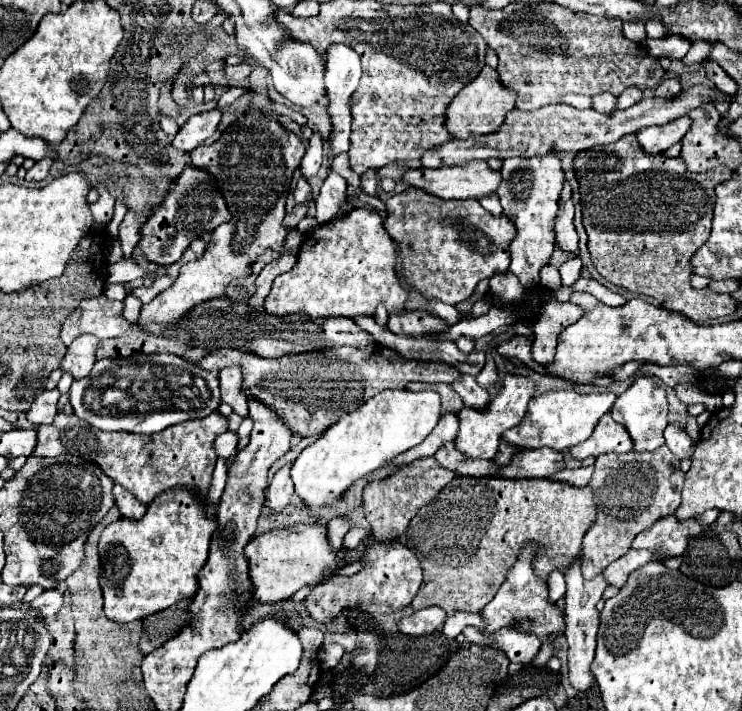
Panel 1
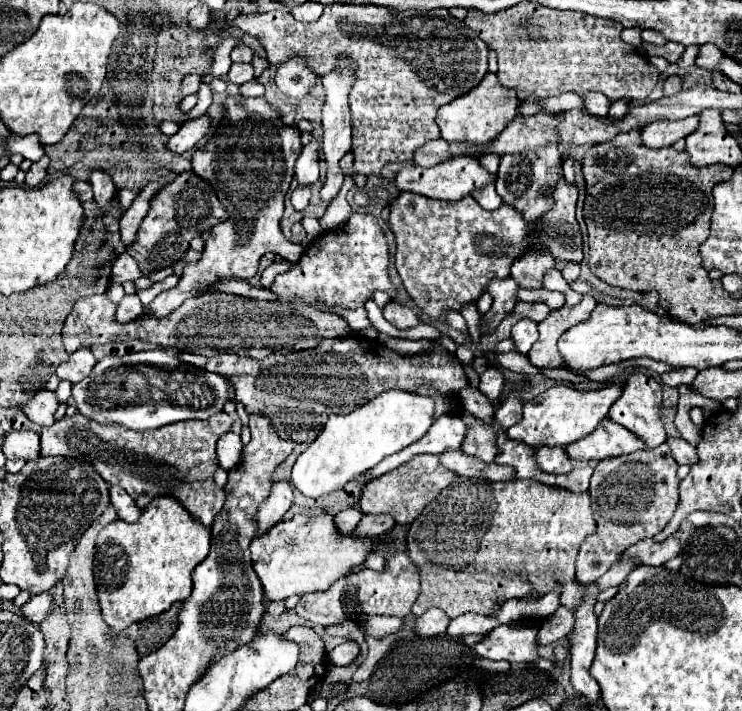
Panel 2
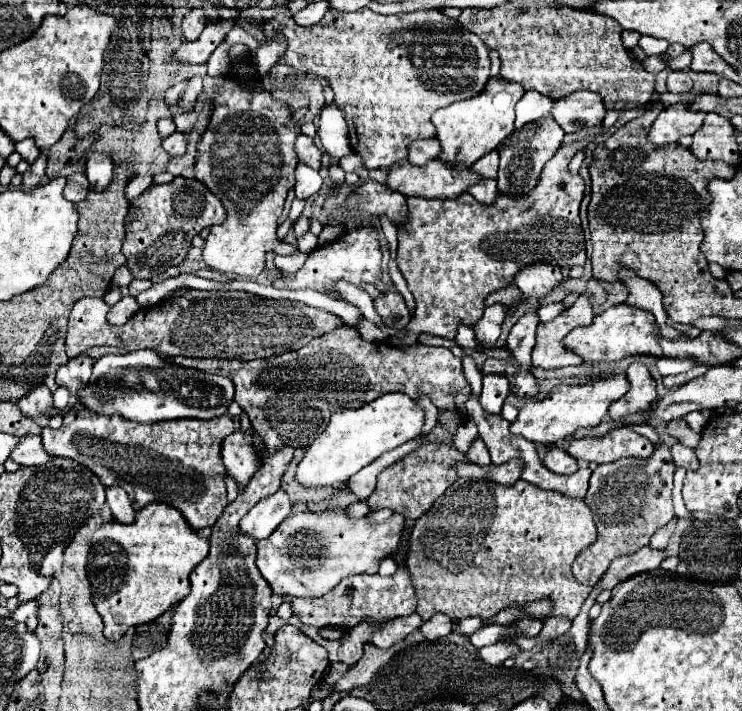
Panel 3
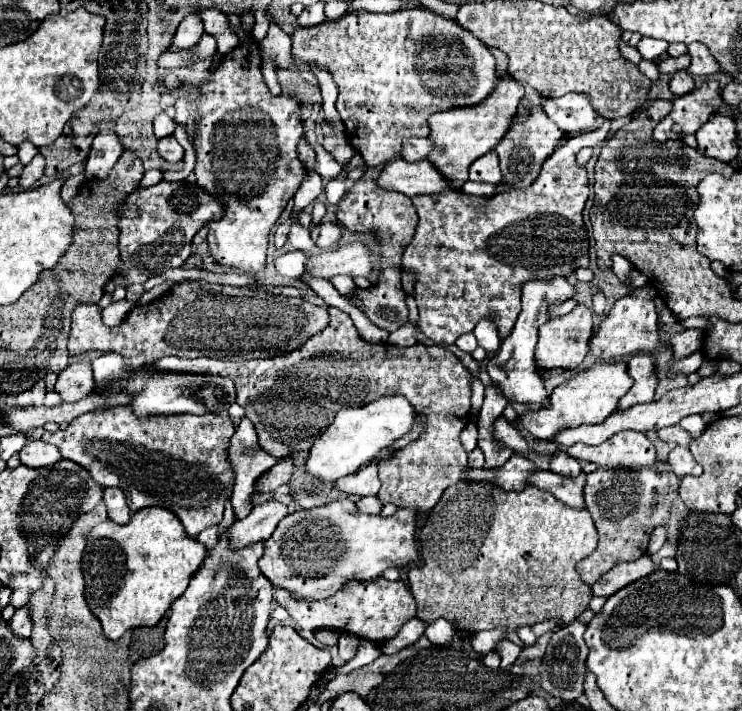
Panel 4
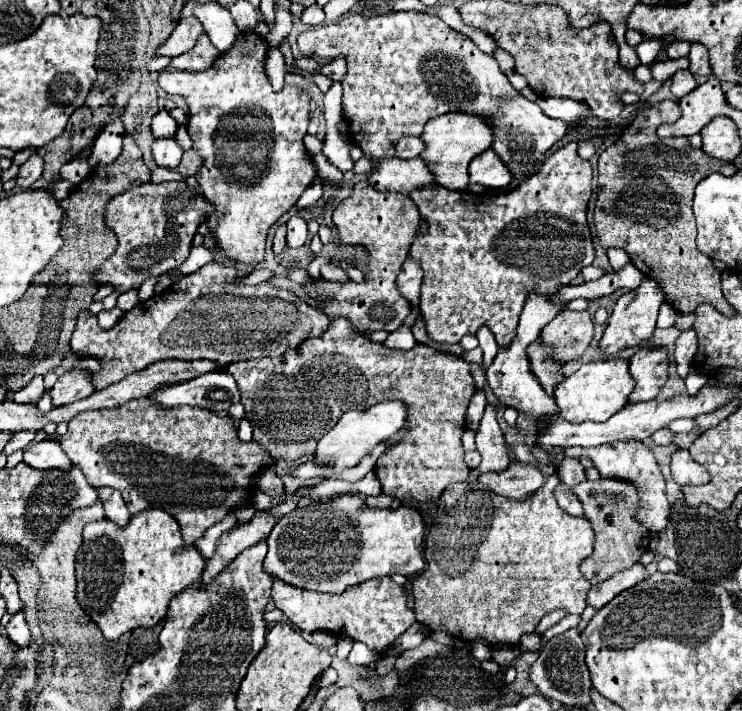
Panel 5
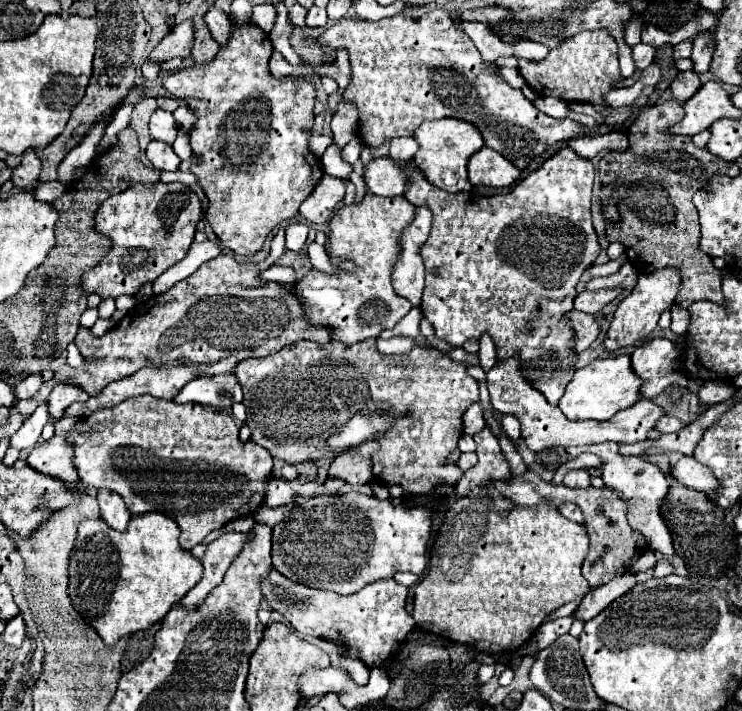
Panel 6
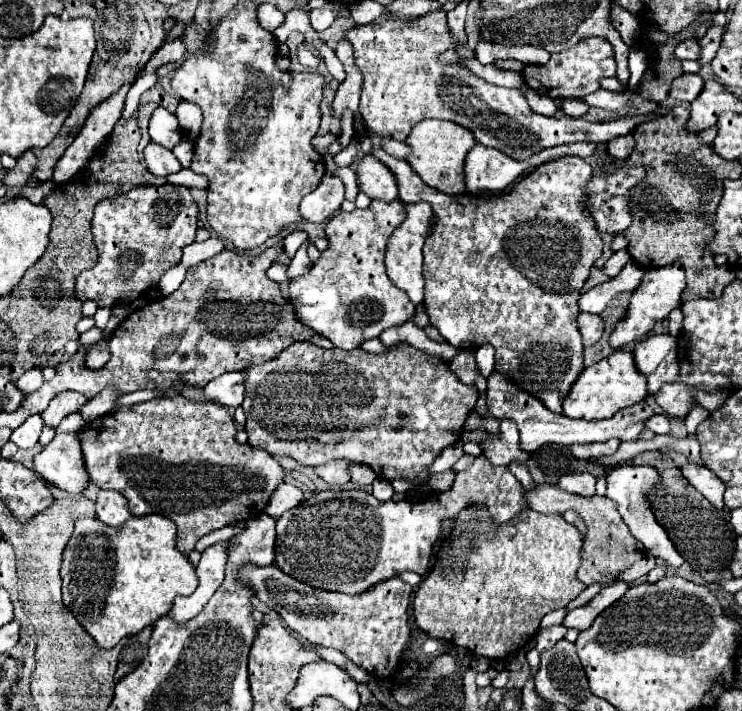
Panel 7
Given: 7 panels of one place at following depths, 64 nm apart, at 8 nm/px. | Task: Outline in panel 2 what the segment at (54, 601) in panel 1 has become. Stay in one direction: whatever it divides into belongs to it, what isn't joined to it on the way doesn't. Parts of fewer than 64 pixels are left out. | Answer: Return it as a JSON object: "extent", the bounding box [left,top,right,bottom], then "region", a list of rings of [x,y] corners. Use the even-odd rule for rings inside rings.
{"extent":[20,592,54,624],"region":[[[42,592],[42,594],[32,596],[20,610],[22,610],[22,614],[24,614],[30,622],[40,624],[42,620],[46,620],[46,616],[52,612],[52,608],[54,608],[54,598],[52,598],[52,594]]]}

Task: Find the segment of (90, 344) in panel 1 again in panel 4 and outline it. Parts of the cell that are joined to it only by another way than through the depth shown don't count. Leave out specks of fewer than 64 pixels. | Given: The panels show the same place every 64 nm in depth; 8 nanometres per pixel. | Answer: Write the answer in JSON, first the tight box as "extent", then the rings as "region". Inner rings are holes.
{"extent":[56,360,94,402],"region":[[[88,360],[74,362],[66,366],[56,380],[56,392],[64,398],[64,402],[76,402],[88,396],[94,388],[94,376],[92,376],[92,364]]]}

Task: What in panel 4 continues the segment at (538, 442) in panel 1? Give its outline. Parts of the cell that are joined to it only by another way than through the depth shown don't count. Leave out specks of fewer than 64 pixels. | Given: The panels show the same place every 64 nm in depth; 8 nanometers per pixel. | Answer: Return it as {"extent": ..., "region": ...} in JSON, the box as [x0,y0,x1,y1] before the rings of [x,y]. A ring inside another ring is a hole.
{"extent":[516,362,632,440],"region":[[[596,362],[592,368],[580,372],[568,382],[554,388],[550,394],[550,406],[538,410],[526,410],[516,418],[516,428],[532,434],[536,440],[552,440],[562,428],[576,428],[582,424],[598,424],[606,420],[614,410],[618,400],[632,388],[632,378],[626,372],[626,364],[620,362]]]}

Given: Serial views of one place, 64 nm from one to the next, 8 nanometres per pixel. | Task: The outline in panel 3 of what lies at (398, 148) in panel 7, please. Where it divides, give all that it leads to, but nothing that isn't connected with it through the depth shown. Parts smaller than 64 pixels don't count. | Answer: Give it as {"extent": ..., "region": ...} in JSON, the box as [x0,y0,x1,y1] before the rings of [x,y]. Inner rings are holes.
{"extent":[408,138,442,166],"region":[[[430,138],[430,140],[416,140],[414,144],[410,144],[410,156],[408,162],[422,166],[434,158],[438,158],[442,154],[442,146],[438,144],[438,138]]]}

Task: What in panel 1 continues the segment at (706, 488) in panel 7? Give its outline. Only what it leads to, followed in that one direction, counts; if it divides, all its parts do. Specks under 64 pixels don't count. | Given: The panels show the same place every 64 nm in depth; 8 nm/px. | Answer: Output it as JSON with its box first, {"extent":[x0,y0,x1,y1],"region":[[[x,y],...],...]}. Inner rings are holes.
{"extent":[664,422,692,460],"region":[[[680,422],[668,424],[664,430],[664,438],[666,438],[666,446],[674,452],[674,456],[678,456],[678,460],[692,456],[692,438],[688,436],[688,432]]]}

